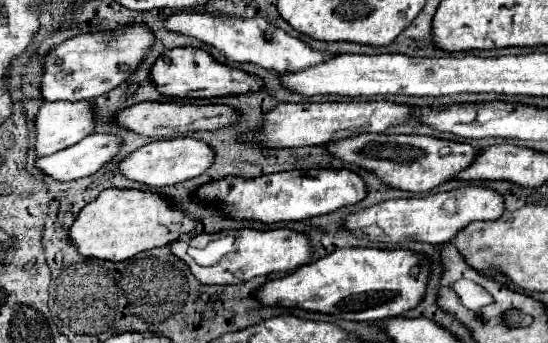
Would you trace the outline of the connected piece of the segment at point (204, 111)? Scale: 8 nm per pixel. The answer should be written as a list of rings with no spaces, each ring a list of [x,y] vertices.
[[[146,101],[132,107],[126,107],[114,115],[114,123],[122,129],[134,131],[138,135],[146,135],[152,139],[168,139],[180,137],[192,131],[216,131],[220,127],[232,125],[238,121],[238,115],[228,105],[178,105],[178,103],[156,103]]]

